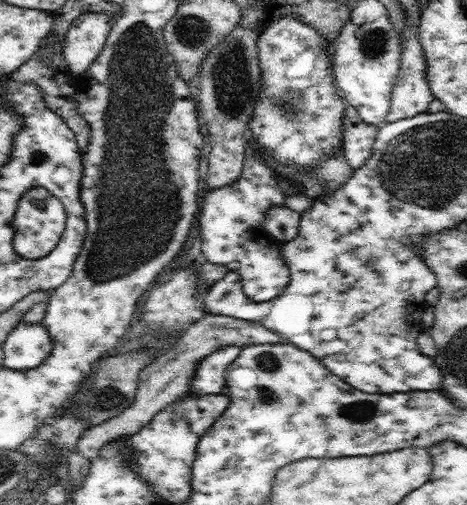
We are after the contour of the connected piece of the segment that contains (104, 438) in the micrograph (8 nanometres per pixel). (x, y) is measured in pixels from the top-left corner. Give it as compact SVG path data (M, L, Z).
M210 312L204 314L204 318L200 318L198 322L190 324L184 330L182 336L176 340L172 350L168 350L166 354L155 356L151 363L140 371L139 386L134 404L118 416L88 428L78 442L75 452L82 454L82 457L86 457L88 460L93 459L98 455L98 451L110 441L114 441L122 435L132 436L136 434L144 425L148 424L148 421L152 420L156 413L164 409L172 409L174 403L181 402L188 394L198 364L206 356L210 356L214 350L224 348L224 346L238 346L242 349L244 346L250 346L250 344L278 344L278 342L281 342L280 335L268 330L260 322L240 320L240 318Z

